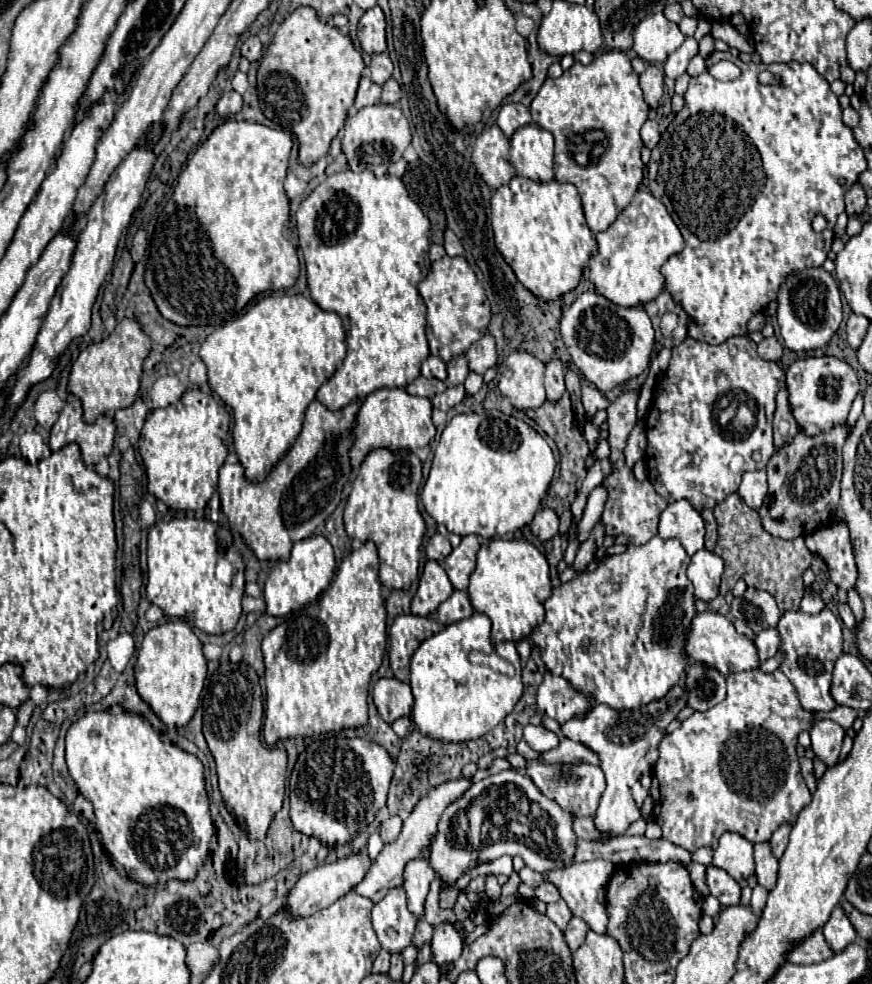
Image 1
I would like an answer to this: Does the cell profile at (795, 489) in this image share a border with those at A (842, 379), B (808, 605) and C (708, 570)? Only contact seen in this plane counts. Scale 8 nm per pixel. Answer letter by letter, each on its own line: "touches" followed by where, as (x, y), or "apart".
A: touches (823, 432)
B: apart
C: apart

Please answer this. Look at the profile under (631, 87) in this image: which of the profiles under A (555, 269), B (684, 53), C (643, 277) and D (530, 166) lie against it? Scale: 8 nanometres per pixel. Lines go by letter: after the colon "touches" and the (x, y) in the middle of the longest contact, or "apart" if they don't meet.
A: touches (580, 200)
B: apart
C: touches (621, 212)
D: touches (553, 144)

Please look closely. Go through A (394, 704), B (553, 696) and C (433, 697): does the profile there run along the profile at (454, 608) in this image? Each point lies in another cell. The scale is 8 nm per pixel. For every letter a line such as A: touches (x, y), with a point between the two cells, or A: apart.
A: apart
B: apart
C: touches (460, 619)

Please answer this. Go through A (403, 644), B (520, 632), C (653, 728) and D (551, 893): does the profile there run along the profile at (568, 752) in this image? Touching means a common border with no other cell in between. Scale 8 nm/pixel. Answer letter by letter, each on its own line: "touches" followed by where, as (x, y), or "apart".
A: apart
B: apart
C: touches (584, 746)
D: apart

